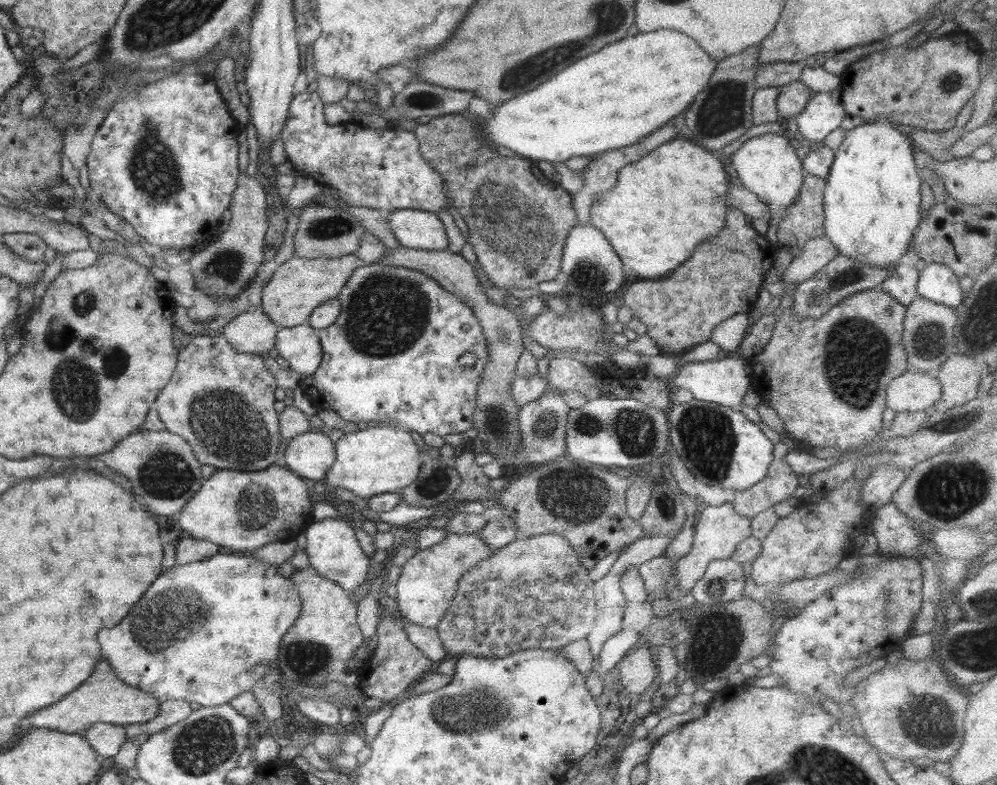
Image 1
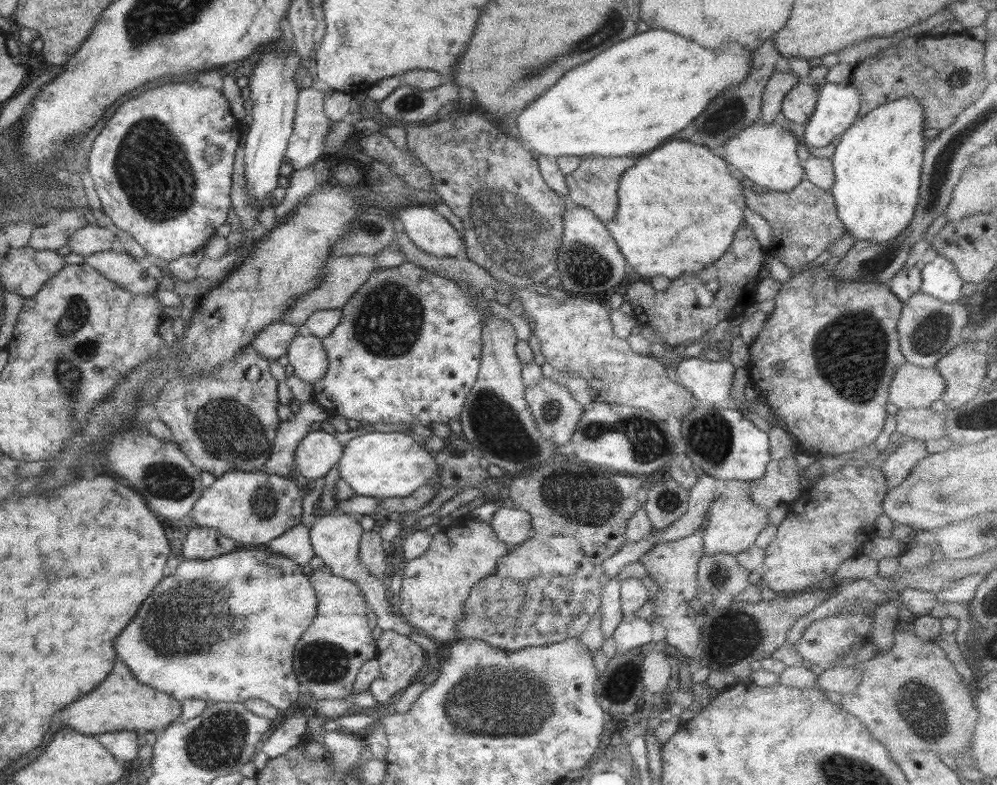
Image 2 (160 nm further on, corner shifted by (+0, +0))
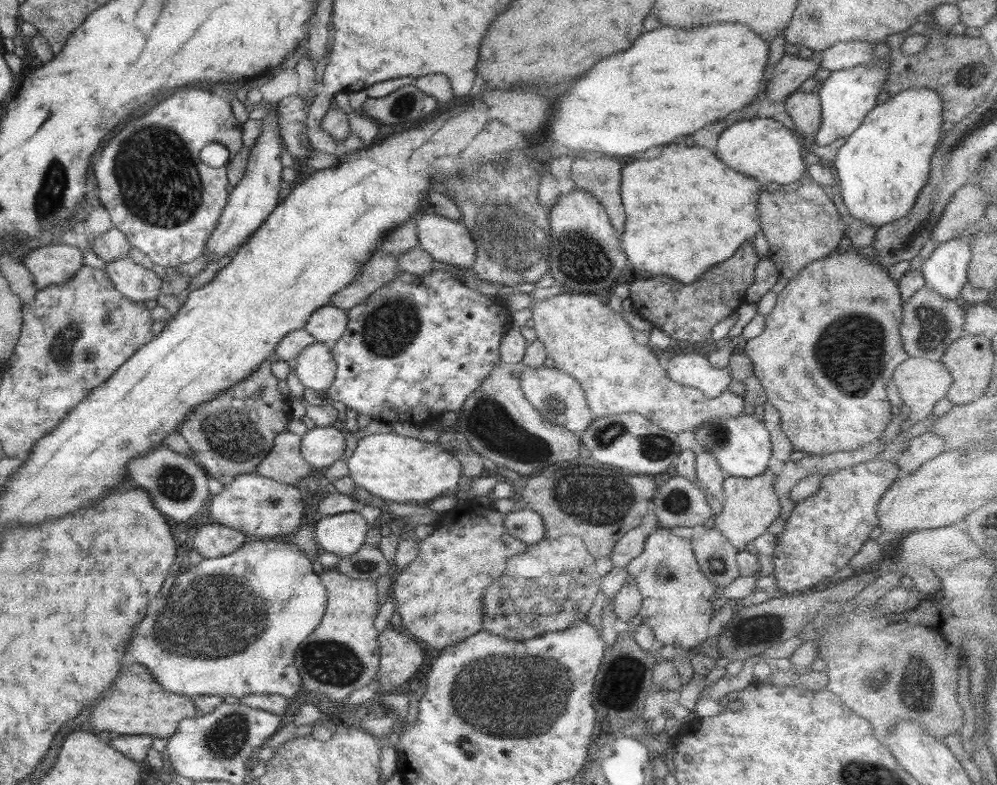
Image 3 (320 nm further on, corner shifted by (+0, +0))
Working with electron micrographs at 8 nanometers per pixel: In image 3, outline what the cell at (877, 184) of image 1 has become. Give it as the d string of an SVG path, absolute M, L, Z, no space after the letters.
M906 89L877 104L845 140L833 162L850 216L877 229L904 218L927 183L930 159L941 142L943 106L935 90Z

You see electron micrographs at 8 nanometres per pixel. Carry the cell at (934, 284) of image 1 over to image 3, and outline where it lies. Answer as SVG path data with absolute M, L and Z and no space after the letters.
M970 230L960 237L938 244L928 259L919 261L926 284L947 299L954 301L959 298L962 287L968 281L967 272L971 261L970 233L974 232Z

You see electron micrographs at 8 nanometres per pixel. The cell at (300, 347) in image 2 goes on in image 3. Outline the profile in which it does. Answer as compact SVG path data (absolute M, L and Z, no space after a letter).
M315 341L307 346L296 358L296 374L306 389L322 395L334 383L336 362L329 345Z

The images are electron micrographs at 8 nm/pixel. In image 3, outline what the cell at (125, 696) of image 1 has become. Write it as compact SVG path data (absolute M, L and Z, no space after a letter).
M132 664L128 670L120 672L112 688L94 705L91 714L90 724L94 734L106 731L117 735L142 734L168 739L176 732L183 718L192 718L199 713L191 698L164 690L147 666Z

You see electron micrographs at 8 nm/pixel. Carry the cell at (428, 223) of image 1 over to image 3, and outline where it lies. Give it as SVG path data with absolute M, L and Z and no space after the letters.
M421 212L417 220L419 244L434 261L472 269L477 248L466 225L436 213Z

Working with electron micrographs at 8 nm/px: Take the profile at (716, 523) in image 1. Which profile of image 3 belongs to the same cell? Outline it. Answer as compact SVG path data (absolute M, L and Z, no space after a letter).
M770 470L752 478L726 477L723 482L724 499L716 507L715 527L736 550L744 551L746 545L767 532L767 528L780 515L780 500L775 493L777 476Z

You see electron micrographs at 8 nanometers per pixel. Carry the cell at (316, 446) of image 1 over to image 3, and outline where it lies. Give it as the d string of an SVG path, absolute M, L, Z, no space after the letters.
M316 427L301 437L301 453L313 473L317 468L324 470L342 458L346 450L345 436L346 433L334 427Z

